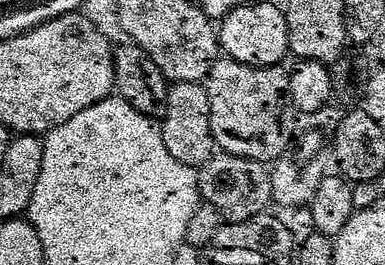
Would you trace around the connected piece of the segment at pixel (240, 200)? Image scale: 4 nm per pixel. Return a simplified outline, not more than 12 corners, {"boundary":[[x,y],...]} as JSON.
{"boundary":[[216,153],[197,168],[199,198],[228,223],[272,202],[262,159]]}

